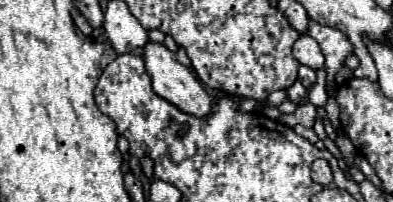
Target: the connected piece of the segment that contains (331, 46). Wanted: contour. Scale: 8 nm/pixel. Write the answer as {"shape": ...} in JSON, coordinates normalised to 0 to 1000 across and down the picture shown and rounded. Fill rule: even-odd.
{"shape":[[[786,99],[781,168],[796,178],[817,228],[817,257],[827,277],[827,347],[832,347],[832,460],[850,475],[855,465],[855,446],[847,436],[855,416],[852,366],[873,337],[878,297],[898,267],[898,218],[888,208],[888,188],[868,149],[817,129],[796,99]]]}

